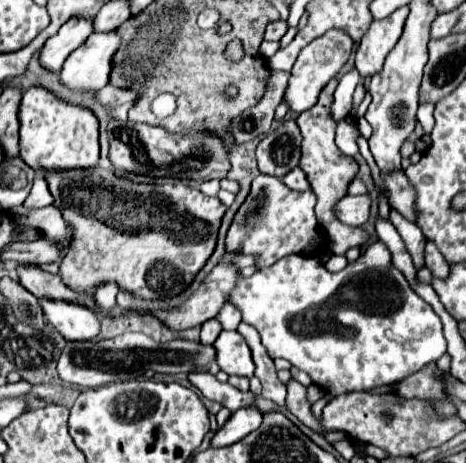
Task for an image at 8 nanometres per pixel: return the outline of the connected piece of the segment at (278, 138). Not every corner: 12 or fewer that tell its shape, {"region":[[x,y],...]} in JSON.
{"region":[[285,120],[257,146],[263,174],[283,178],[299,164],[301,132]]}

